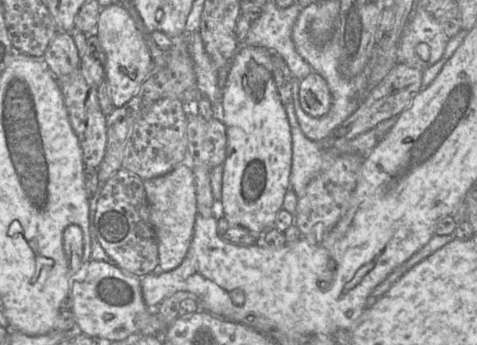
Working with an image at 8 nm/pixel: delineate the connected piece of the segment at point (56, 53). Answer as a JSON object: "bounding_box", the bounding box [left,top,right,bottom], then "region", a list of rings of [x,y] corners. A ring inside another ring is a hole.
{"bounding_box":[42,31,80,77],"region":[[[57,31],[42,58],[55,77],[71,74],[80,64],[80,56],[70,32]]]}

